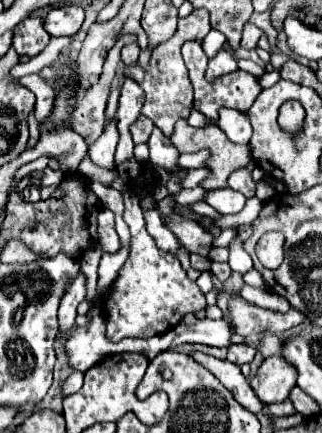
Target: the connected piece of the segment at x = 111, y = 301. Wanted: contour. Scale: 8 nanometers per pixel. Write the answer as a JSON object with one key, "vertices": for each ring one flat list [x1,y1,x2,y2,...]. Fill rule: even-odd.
{"vertices":[[127,190,123,194,123,202,125,210,131,210,131,214,125,212,125,220,131,228,131,256,121,266,111,286,113,290,103,302,106,335,113,341,121,338,153,338,177,326,185,314,205,308,205,296,201,294,199,286,187,278,177,256,159,250,153,238,147,234,137,196]]}

